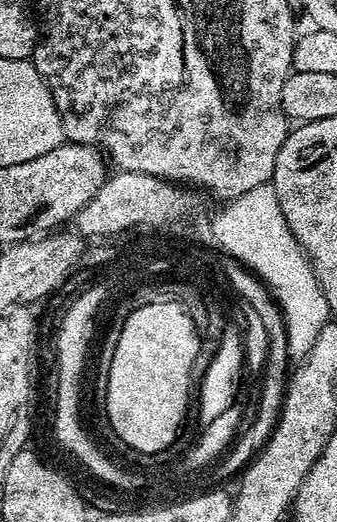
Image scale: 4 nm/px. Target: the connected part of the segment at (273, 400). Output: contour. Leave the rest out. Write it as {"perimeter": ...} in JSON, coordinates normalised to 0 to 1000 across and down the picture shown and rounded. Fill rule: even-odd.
{"perimeter":[[[688,498],[677,502],[688,529],[688,556],[712,561],[721,577],[751,586],[766,603],[777,605],[777,615],[798,640],[798,670],[789,707],[783,718],[783,749],[772,755],[772,787],[760,793],[760,803],[748,808],[748,818],[724,833],[703,837],[685,849],[682,860],[650,879],[653,900],[665,908],[709,910],[724,895],[748,883],[754,872],[795,845],[795,833],[807,830],[807,818],[819,812],[819,803],[831,797],[831,782],[843,768],[849,745],[849,718],[861,709],[861,688],[855,682],[855,661],[849,659],[849,628],[843,626],[843,607],[831,602],[831,588],[822,586],[816,571],[795,561],[792,548],[739,521],[709,502]]]}

